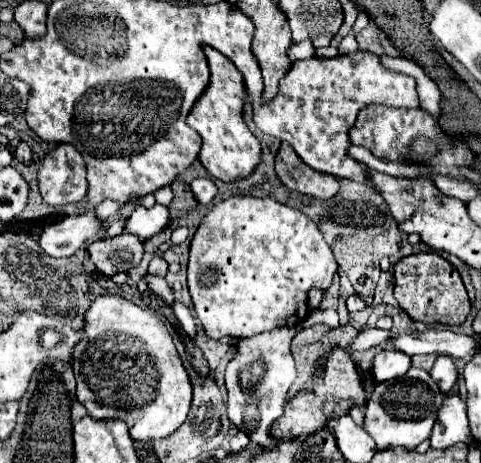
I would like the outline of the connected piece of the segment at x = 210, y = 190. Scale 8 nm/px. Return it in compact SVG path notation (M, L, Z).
M198 178L198 180L192 180L192 182L190 182L190 188L192 188L194 198L196 198L202 206L208 206L208 204L214 200L216 192L218 192L216 184L214 184L210 178Z

